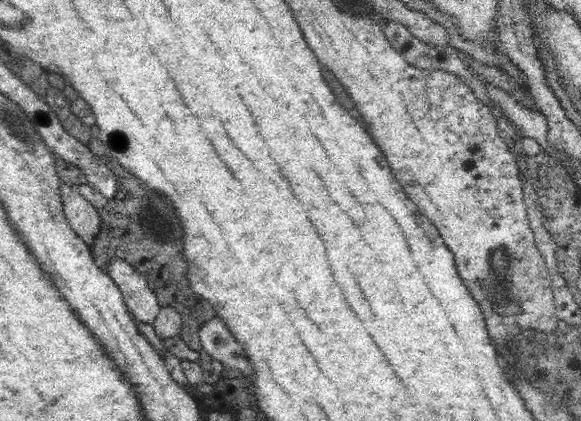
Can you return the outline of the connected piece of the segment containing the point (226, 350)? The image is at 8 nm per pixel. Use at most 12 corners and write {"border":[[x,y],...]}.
{"border":[[215,316],[198,335],[202,348],[224,367],[253,374],[243,346]]}

